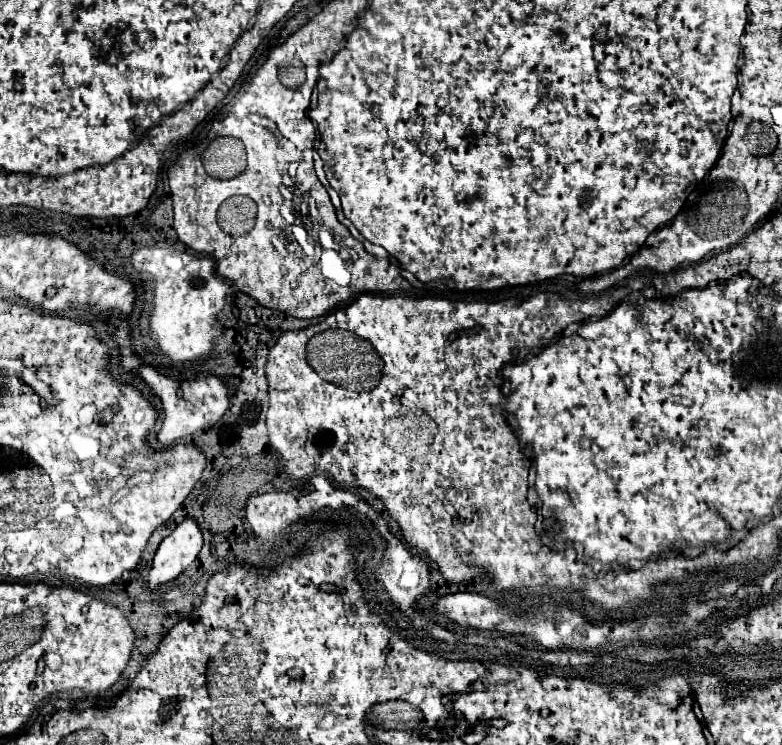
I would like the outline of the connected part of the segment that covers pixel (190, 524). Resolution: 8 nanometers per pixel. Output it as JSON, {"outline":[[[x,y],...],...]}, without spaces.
{"outline":[[[186,519],[176,527],[172,535],[162,539],[150,575],[146,579],[146,589],[154,591],[162,583],[176,579],[198,555],[202,547],[202,533],[194,519]]]}

